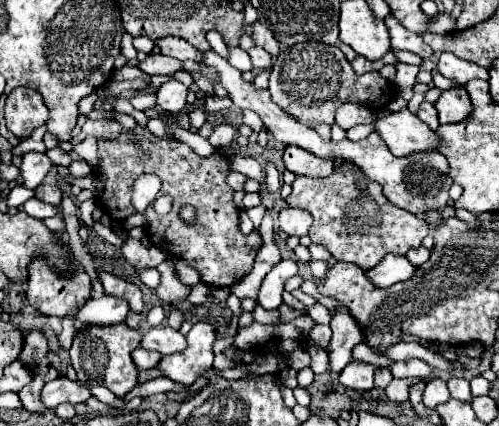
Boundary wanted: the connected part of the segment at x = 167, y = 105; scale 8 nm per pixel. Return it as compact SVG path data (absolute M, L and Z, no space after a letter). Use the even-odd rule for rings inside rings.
M170 78L158 90L158 108L170 114L176 114L182 110L182 106L186 106L186 94L188 94L188 88L182 82Z

